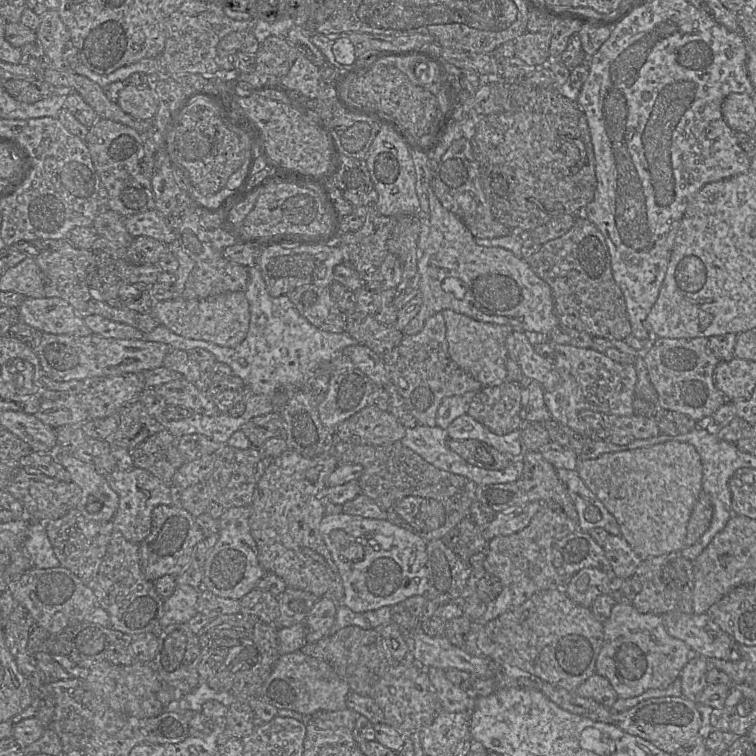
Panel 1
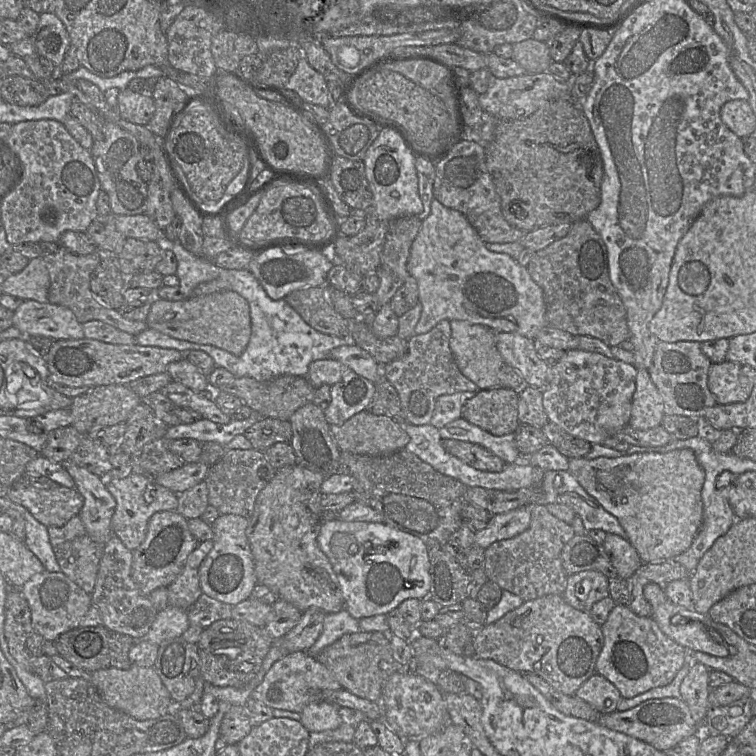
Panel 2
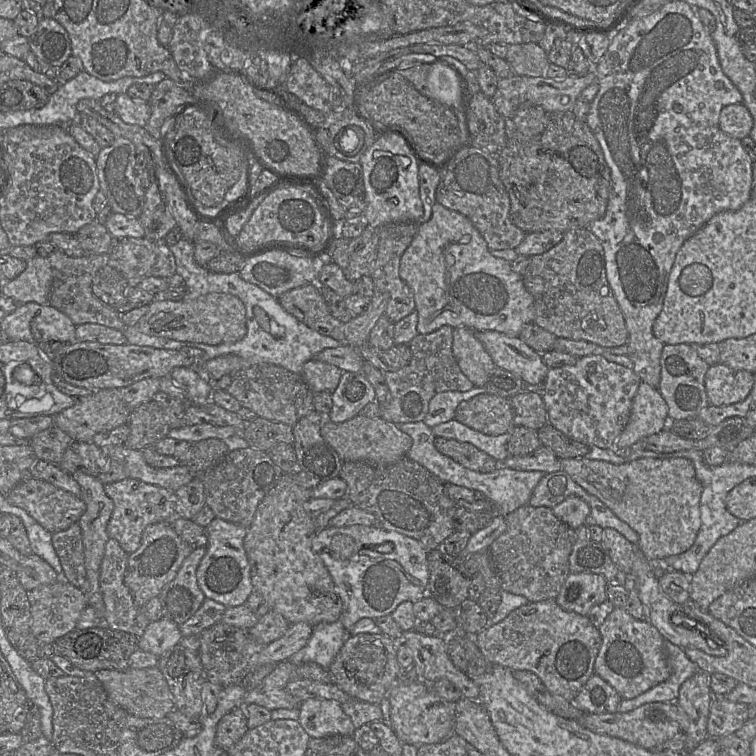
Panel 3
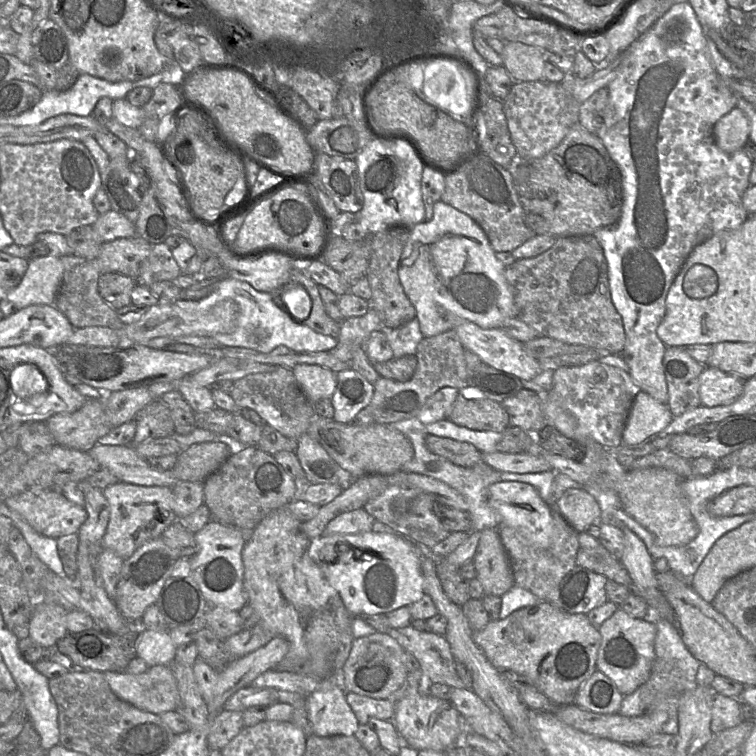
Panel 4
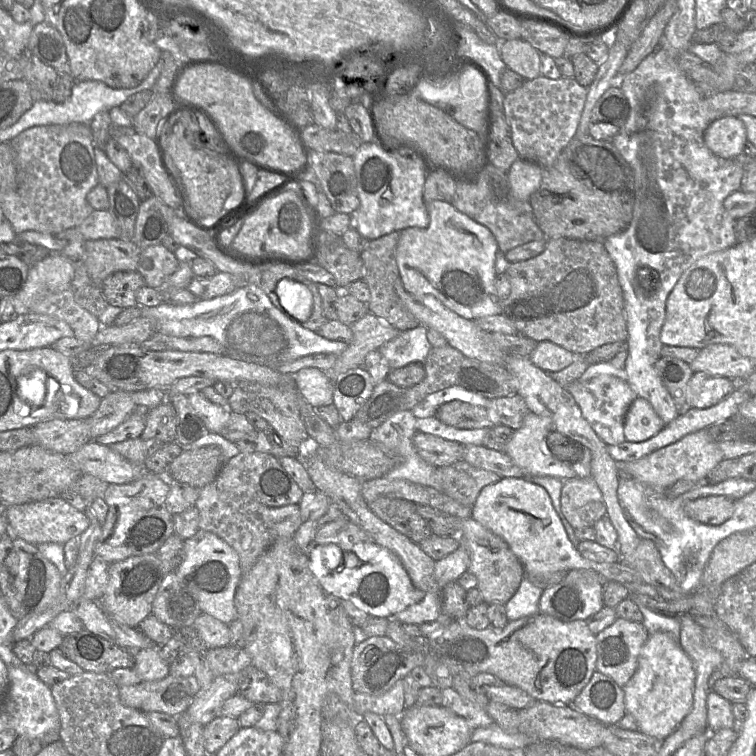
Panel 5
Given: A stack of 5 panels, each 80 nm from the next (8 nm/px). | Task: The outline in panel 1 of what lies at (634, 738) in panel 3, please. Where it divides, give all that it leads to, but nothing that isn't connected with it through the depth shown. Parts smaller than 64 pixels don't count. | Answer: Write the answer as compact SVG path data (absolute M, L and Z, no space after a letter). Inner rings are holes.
M683 696L661 697L643 700L627 711L615 713L613 724L628 734L651 742L669 754L675 754L681 746L698 736L702 719L696 702Z

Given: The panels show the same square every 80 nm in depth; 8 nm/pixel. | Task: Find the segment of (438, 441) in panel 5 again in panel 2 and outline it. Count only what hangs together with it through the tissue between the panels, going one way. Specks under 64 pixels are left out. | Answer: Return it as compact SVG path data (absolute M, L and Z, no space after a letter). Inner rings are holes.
M442 439L443 448L451 455L478 470L500 472L506 463L483 446L455 439Z

